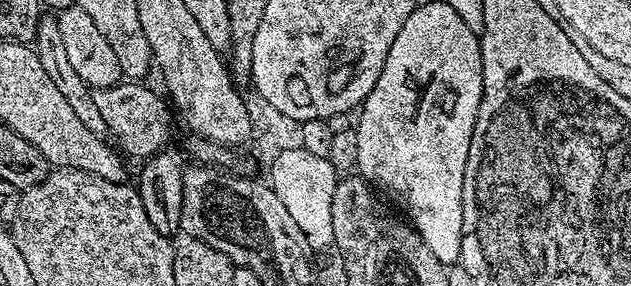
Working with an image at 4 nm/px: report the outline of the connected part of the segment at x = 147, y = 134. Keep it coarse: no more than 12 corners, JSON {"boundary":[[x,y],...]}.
{"boundary":[[133,79],[92,90],[126,154],[154,157],[170,144],[160,92]]}

